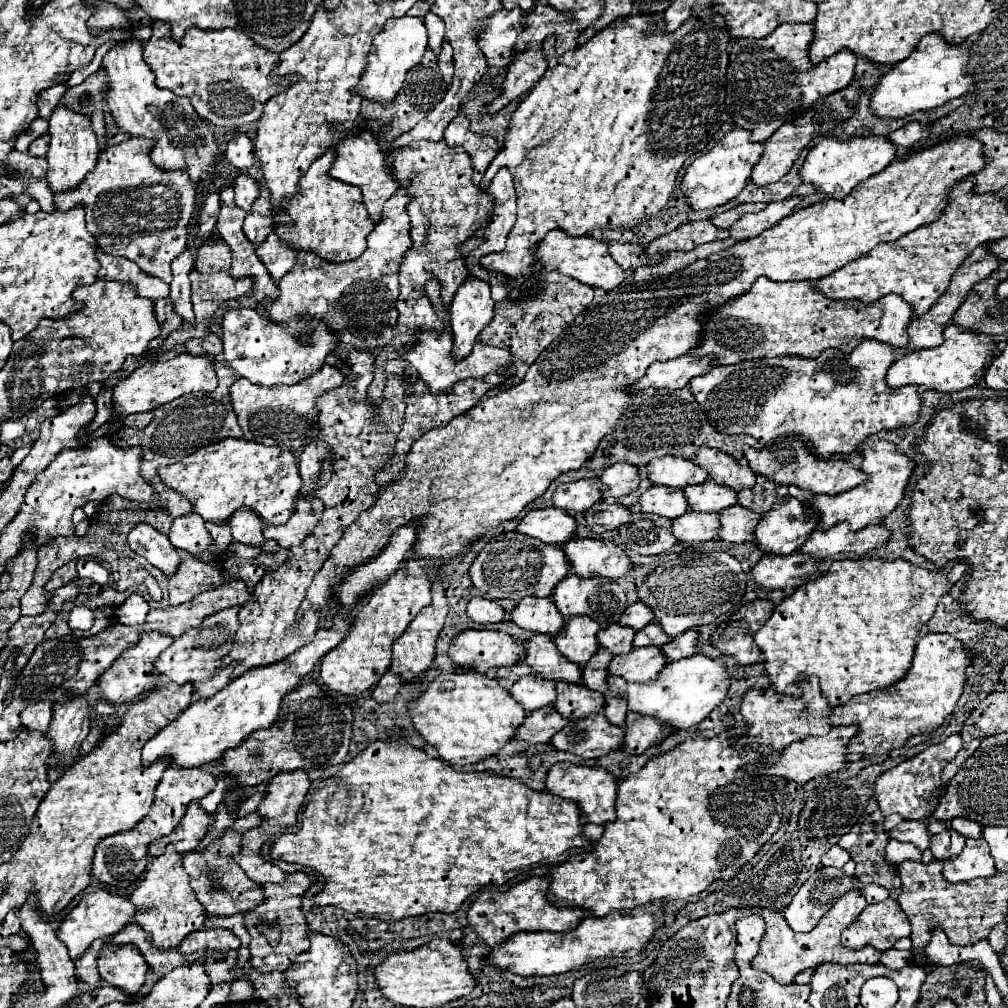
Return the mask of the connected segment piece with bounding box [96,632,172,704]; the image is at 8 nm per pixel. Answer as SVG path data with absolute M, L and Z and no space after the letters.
M148 632L142 634L142 638L138 640L136 646L128 648L118 660L114 660L114 664L98 678L98 688L100 694L110 702L110 704L124 704L134 700L136 696L140 696L146 688L146 680L150 680L150 668L154 664L154 660L160 656L162 650L166 650L172 644L172 636L166 636L162 632Z

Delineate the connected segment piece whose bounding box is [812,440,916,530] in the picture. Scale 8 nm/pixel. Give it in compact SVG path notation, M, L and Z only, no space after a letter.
M876 440L876 442L864 444L862 456L864 456L864 462L862 462L860 470L870 476L864 484L860 484L848 492L836 494L836 496L828 496L828 494L814 496L812 508L820 516L818 528L828 530L834 524L850 522L852 530L862 530L868 524L880 524L890 512L894 512L900 506L904 492L906 492L906 484L912 476L912 470L916 468L916 462L912 458L908 458L906 454L898 452L896 444L892 444L888 440Z

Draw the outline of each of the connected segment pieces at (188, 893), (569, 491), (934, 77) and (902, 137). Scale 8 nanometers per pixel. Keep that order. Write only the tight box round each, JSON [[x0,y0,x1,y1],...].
[[130,848,206,950],[554,478,608,512],[870,34,976,118],[890,122,930,150]]

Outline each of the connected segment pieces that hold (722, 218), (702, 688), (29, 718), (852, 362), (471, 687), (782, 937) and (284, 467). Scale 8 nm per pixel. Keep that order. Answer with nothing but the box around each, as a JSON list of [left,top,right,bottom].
[[712,204,764,228],[628,654,730,730],[20,700,52,732],[690,340,922,456],[408,672,526,766],[752,890,880,984],[158,440,302,526]]

